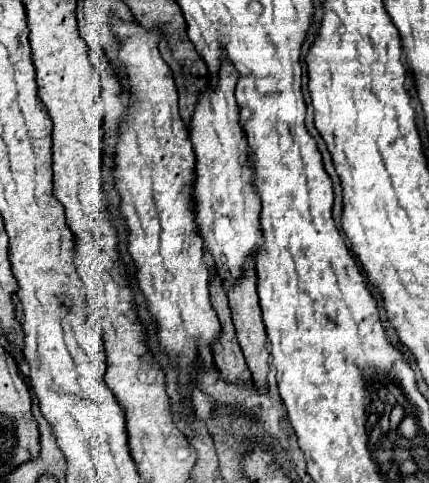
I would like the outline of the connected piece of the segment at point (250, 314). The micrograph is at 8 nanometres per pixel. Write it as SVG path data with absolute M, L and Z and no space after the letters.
M246 261L244 265L244 277L238 281L236 287L228 289L228 299L230 299L230 309L232 309L232 321L238 333L238 343L242 347L242 353L246 357L246 365L252 371L254 385L258 393L270 393L268 385L268 375L270 375L270 353L266 349L266 331L262 323L262 311L258 303L258 293L256 293L256 271L254 271L254 261Z

